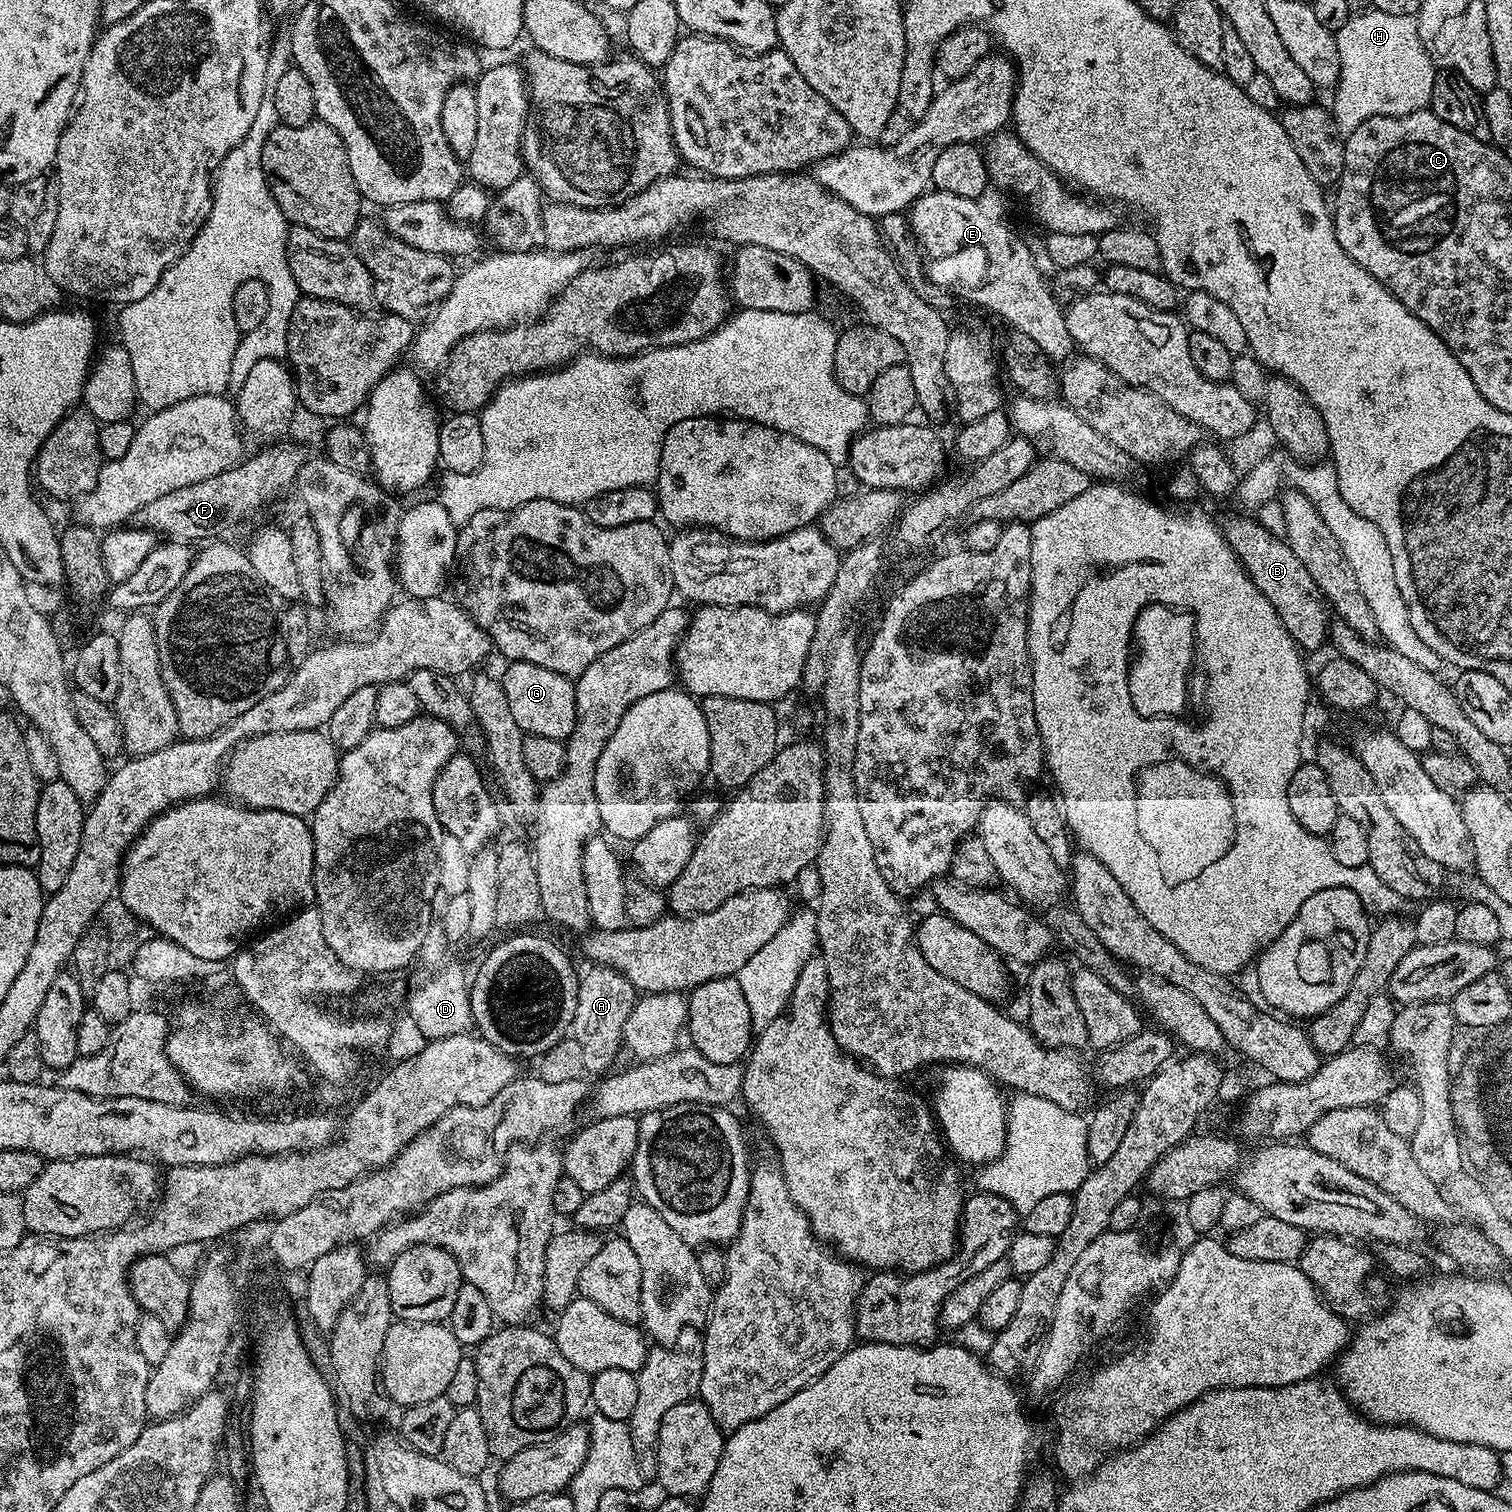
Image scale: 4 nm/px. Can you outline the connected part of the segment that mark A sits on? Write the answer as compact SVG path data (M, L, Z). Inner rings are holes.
M592 966L589 969L588 973L580 976L578 1006L574 1006L570 1034L582 1045L582 1055L586 1062L585 1073L604 1074L613 1067L611 1064L616 1060L616 1051L621 1051L626 1018L632 1013L638 993L636 987L613 968Z

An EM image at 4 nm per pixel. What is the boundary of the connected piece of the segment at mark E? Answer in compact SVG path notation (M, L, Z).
M935 190L917 198L910 209L912 232L923 255L940 264L927 269L928 279L1001 316L1009 329L1026 334L1026 338L1034 338L1049 361L1073 359L1074 345L1065 309L1060 309L1057 293L1048 289L1047 282L1040 277L1040 268L1027 242L1015 236L1002 221L995 220L982 205L970 198L958 198L958 194Z

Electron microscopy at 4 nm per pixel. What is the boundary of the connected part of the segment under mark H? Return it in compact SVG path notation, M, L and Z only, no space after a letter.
M1367 9L1335 33L1340 72L1332 113L1341 133L1354 131L1372 117L1402 117L1431 105L1437 67L1422 45L1415 16Z

